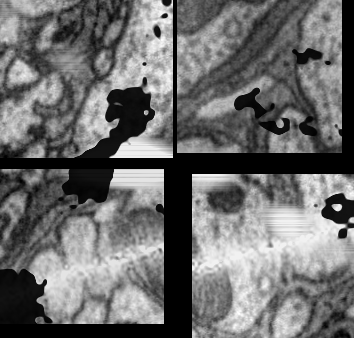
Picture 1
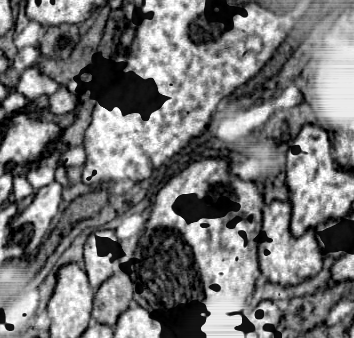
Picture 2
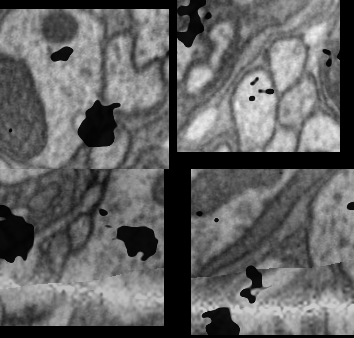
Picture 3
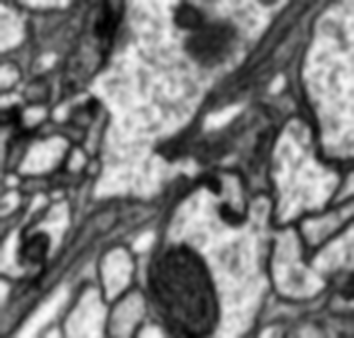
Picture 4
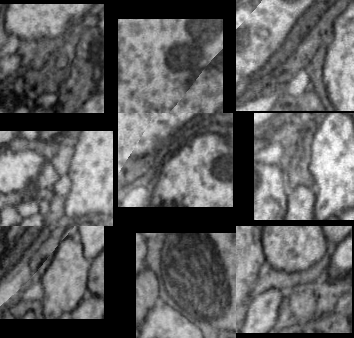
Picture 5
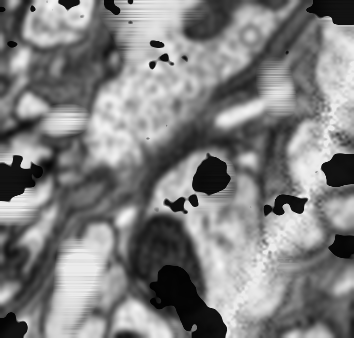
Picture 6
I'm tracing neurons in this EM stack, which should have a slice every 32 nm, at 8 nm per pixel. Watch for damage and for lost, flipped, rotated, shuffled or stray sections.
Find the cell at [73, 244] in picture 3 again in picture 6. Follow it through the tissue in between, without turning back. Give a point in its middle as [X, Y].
[114, 58]

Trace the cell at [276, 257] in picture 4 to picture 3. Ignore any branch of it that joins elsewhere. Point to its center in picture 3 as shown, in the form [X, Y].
[133, 90]

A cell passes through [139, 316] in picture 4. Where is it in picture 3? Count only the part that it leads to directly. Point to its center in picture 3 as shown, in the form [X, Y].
[297, 102]

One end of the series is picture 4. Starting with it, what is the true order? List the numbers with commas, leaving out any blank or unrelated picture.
4, 5, 2, 6, 1, 3

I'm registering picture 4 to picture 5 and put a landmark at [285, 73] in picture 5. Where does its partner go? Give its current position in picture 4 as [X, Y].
[262, 74]

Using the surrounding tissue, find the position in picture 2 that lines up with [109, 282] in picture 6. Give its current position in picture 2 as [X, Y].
[113, 290]

